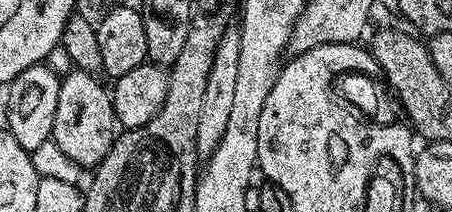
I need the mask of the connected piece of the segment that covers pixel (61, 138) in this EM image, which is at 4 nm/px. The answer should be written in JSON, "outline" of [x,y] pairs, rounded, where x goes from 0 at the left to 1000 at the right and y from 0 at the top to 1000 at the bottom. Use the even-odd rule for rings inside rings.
{"outline":[[[168,325],[133,377],[113,651],[157,759],[190,797],[212,797],[246,703],[263,585],[250,528],[243,425],[215,377],[212,349]]]}

